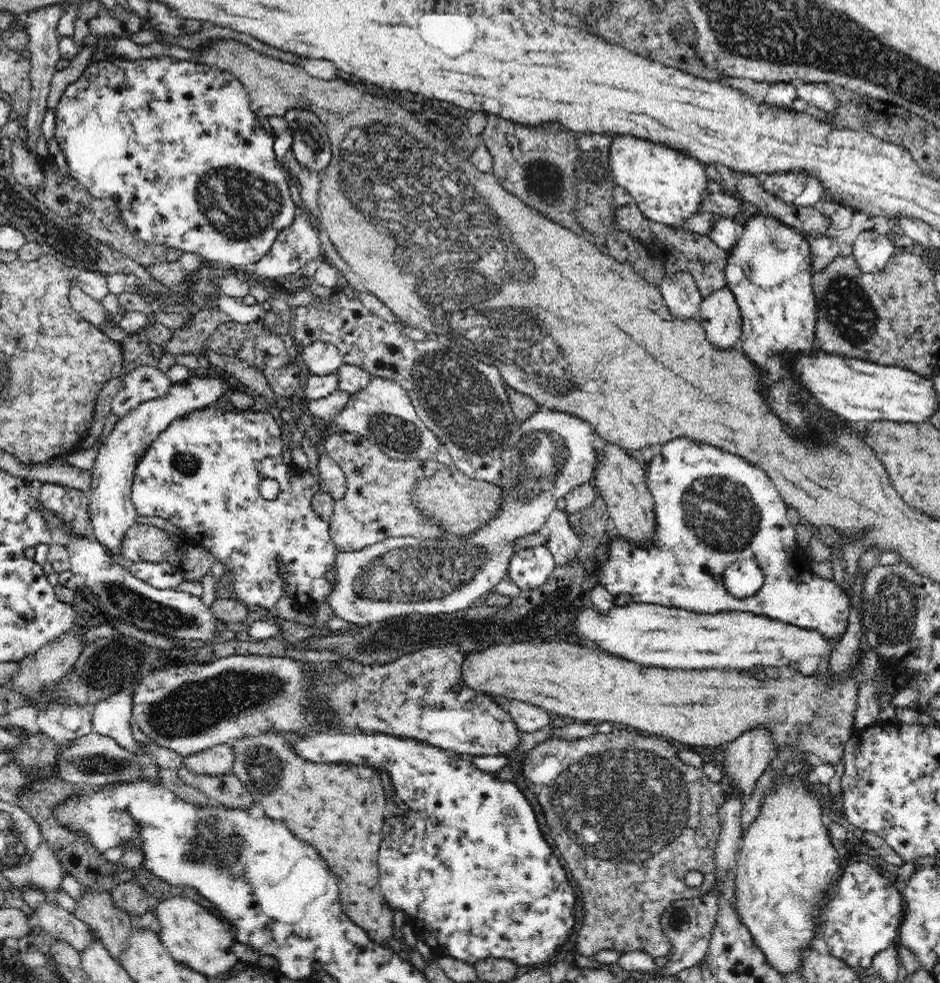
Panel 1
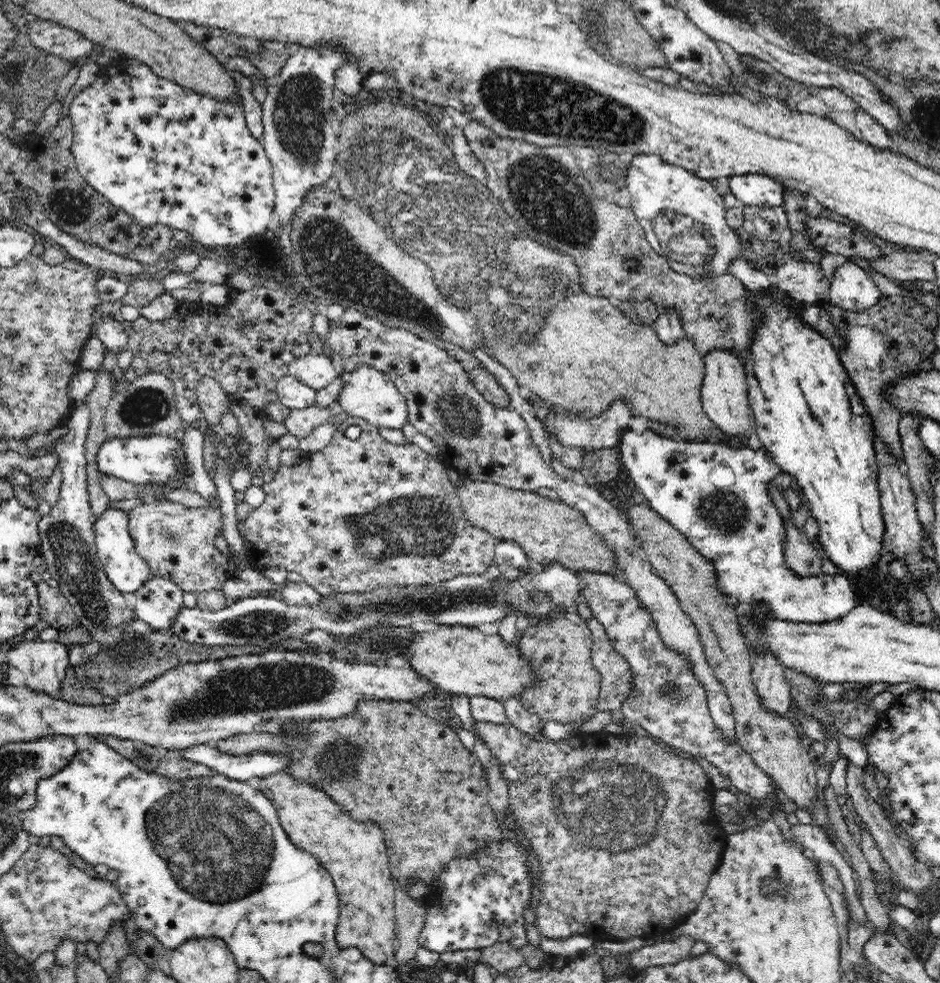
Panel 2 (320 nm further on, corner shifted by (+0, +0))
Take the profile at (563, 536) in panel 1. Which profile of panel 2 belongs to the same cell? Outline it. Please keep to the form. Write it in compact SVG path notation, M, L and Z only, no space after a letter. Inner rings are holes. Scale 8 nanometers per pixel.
M582 570L578 573L580 573L580 580L584 583L581 593L586 597L593 616L605 628L614 650L625 658L633 674L631 676L631 684L633 684L631 693L622 705L626 722L638 724L649 732L649 736L667 748L678 748L678 750L688 752L695 757L705 758L710 764L717 767L720 773L726 774L740 792L744 792L744 794L748 794L748 796L758 801L772 799L777 784L771 776L761 770L738 742L732 744L724 742L722 731L716 727L716 723L710 715L704 684L696 680L696 675L692 672L690 659L662 643L662 638L659 637L660 633L656 629L656 623L654 623L652 615L641 606L641 600L636 595L636 591L628 583L624 583L614 575L590 570Z

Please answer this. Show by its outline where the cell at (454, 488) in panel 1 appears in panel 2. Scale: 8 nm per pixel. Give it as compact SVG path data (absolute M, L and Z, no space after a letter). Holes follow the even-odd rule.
M466 480L458 490L464 520L486 530L497 540L513 540L529 556L543 566L560 563L573 571L590 570L615 576L616 561L586 517L561 500L551 500L538 493L513 489L493 482Z

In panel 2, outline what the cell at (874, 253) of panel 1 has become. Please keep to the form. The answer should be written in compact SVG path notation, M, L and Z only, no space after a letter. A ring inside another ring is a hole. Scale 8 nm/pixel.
M852 259L840 261L829 288L828 300L842 310L867 310L883 297L876 284L864 269Z

